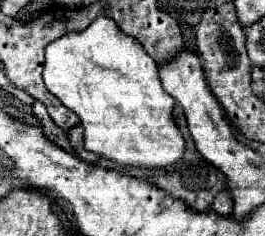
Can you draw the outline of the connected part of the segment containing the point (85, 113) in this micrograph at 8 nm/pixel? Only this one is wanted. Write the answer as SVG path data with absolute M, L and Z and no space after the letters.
M97 16L85 30L67 32L53 40L45 48L43 80L47 90L57 96L69 110L73 110L83 126L85 150L109 160L121 168L145 168L161 170L179 162L185 154L185 138L177 126L173 108L175 98L169 96L161 82L157 64L145 52L145 48L131 36L127 36L111 18Z

